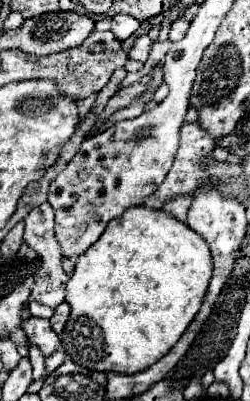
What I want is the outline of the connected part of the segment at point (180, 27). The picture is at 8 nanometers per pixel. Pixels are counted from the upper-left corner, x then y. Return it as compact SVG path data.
M179 18L175 22L171 22L171 28L169 28L169 40L171 42L179 42L185 34L187 34L187 28L189 28L189 22L185 18Z

